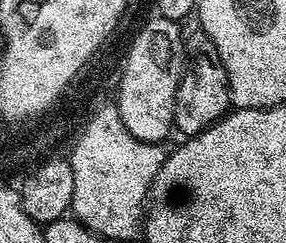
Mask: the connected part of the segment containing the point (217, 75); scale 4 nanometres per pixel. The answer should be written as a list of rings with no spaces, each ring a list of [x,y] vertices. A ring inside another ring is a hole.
[[[200,30],[194,32],[194,36],[190,35],[185,42],[185,51],[192,59],[186,63],[185,71],[181,74],[181,81],[175,94],[175,106],[173,107],[173,127],[178,133],[181,131],[180,135],[185,138],[198,136],[200,132],[210,128],[215,121],[220,120],[231,108],[227,70],[223,70],[221,61],[216,57],[215,42],[211,42],[211,38],[207,38]]]

